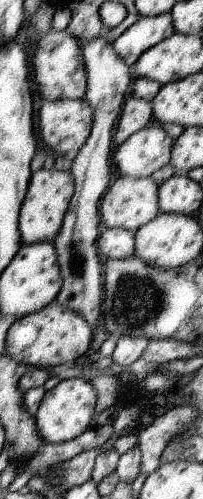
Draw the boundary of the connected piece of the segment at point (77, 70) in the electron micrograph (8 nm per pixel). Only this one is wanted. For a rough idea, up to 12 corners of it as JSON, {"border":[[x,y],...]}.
{"border":[[45,33],[33,56],[44,101],[81,100],[87,73],[77,39]]}

